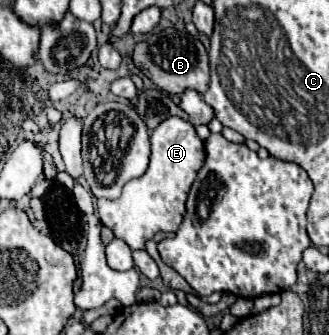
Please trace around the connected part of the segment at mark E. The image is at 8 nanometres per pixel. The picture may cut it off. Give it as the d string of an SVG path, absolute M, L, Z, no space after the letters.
M181 117L165 119L165 123L161 123L151 133L151 163L147 173L139 179L129 181L123 187L119 199L97 201L101 223L109 227L117 239L123 239L131 249L145 249L145 243L153 239L157 231L175 233L183 223L187 193L203 163L205 147L195 127Z

